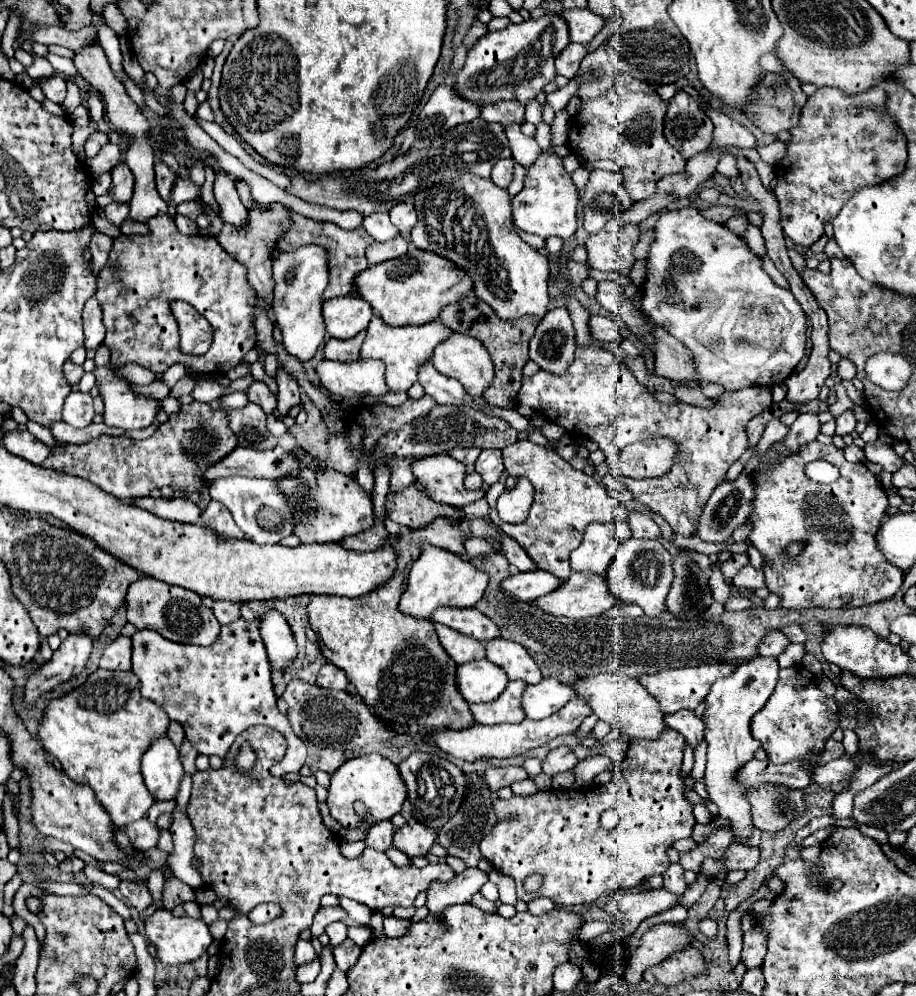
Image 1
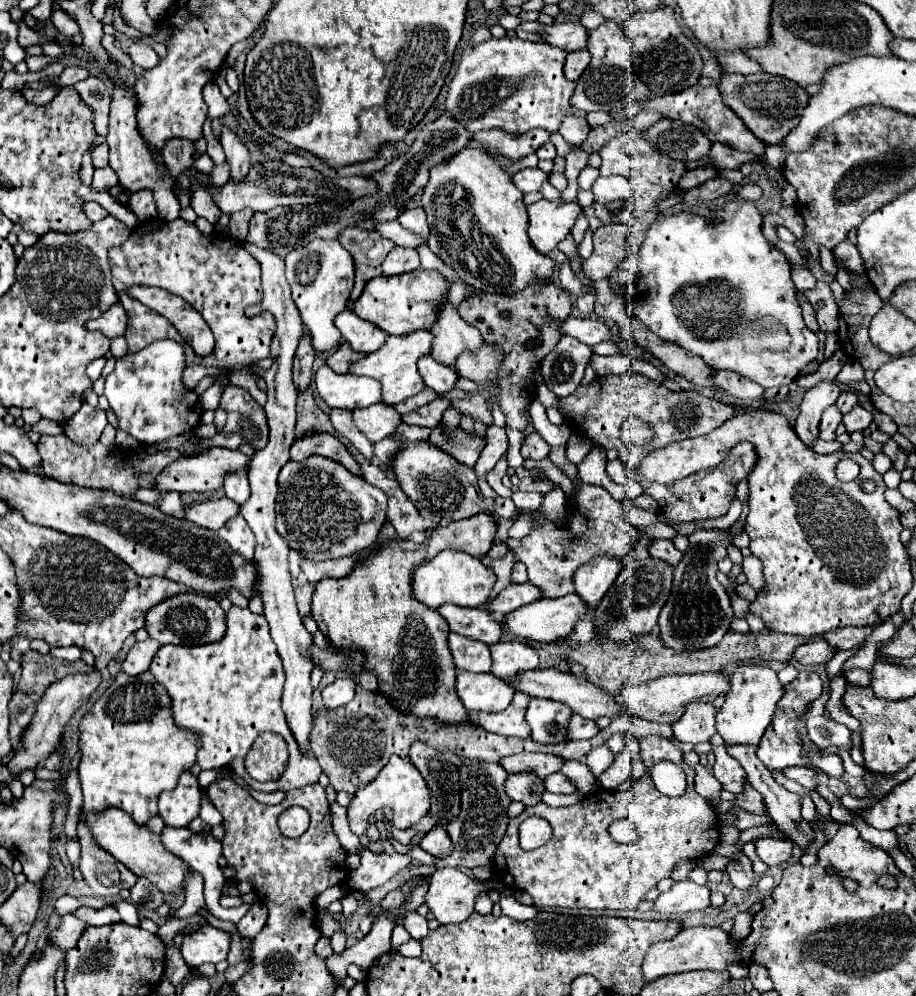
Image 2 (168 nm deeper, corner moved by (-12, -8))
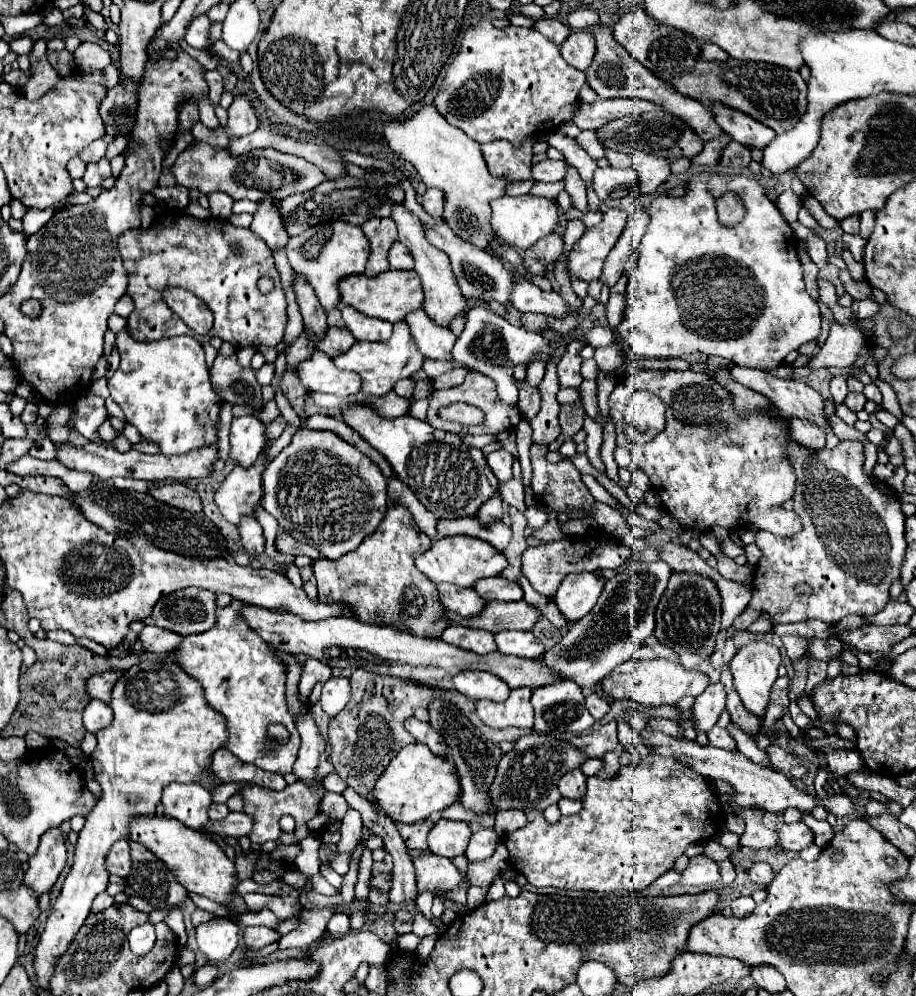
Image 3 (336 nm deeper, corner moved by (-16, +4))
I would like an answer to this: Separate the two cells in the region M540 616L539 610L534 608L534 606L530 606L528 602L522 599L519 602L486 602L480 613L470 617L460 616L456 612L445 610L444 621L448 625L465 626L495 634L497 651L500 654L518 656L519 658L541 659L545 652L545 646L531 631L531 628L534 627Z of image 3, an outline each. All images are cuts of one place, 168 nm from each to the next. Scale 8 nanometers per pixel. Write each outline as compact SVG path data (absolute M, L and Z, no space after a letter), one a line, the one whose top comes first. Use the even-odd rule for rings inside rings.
M524 599L519 602L486 602L476 616L460 616L456 612L445 610L444 621L448 625L485 630L491 634L501 631L531 631L541 614Z
M501 631L494 635L500 654L541 659L545 646L532 631Z

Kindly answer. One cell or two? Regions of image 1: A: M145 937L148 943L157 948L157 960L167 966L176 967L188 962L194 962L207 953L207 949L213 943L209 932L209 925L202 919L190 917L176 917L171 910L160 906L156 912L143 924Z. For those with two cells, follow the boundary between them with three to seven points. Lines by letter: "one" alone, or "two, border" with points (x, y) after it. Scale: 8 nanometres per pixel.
A: one

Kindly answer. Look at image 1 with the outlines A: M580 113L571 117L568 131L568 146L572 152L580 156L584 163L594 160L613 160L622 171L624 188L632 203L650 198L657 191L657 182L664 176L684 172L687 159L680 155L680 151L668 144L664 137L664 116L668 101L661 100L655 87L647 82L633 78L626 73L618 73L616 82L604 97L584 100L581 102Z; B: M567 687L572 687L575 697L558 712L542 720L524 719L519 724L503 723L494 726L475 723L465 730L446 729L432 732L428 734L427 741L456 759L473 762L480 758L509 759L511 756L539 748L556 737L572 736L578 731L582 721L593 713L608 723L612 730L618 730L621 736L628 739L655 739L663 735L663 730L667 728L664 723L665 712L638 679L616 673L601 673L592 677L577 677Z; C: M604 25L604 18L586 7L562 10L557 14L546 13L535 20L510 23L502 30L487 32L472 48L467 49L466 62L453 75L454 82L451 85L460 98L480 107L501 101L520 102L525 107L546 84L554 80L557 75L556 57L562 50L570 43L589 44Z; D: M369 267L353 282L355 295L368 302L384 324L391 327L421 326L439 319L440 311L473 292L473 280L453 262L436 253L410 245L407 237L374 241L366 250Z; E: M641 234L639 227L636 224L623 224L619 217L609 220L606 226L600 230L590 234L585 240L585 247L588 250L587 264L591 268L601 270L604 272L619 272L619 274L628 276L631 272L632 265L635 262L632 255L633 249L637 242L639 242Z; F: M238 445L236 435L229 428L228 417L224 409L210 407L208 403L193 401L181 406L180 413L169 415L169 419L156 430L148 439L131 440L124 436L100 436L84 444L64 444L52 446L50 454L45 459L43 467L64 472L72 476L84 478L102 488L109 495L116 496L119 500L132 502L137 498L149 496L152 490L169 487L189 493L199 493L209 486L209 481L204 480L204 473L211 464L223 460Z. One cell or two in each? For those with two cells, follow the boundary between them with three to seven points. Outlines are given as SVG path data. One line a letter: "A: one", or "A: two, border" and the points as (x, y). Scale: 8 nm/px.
A: one
B: two, border (574, 697), (581, 698), (592, 713)
C: two, border (556, 14), (565, 22), (570, 42)
D: two, border (410, 245), (406, 252), (398, 257), (369, 265)
E: one
F: one

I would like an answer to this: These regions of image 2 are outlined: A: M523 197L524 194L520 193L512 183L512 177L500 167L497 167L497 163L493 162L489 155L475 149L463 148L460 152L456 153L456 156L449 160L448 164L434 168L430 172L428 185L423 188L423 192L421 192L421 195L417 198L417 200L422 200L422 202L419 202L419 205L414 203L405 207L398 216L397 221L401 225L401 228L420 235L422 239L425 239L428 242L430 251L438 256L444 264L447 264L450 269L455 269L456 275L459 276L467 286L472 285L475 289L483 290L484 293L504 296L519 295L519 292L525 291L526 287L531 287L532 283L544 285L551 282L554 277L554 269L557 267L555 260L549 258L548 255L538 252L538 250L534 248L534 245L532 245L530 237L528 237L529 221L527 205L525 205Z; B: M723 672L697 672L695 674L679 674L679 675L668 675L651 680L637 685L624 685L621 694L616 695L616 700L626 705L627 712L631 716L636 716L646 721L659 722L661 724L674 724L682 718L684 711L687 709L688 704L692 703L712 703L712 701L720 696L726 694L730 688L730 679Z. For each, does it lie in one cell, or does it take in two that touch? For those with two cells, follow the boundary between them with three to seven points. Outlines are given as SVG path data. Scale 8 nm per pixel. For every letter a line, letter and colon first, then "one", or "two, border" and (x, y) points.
A: two, border (418, 205), (427, 215), (429, 230), (427, 240)
B: one

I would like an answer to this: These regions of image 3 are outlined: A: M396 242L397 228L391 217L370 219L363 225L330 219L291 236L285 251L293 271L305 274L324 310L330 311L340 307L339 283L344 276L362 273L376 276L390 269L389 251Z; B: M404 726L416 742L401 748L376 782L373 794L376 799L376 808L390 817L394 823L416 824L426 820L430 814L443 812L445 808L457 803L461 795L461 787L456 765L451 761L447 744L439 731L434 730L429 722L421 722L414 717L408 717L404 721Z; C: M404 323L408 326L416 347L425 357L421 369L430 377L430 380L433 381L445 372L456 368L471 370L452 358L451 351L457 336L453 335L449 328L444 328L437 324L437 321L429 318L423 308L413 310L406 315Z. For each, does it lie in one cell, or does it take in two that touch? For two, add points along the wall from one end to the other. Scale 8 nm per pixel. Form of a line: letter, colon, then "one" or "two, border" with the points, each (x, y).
A: two, border (361, 225), (360, 227), (369, 242), (369, 254), (364, 266), (364, 272)
B: two, border (416, 742), (424, 743), (438, 755), (448, 757)
C: two, border (425, 359), (439, 360), (453, 360)

